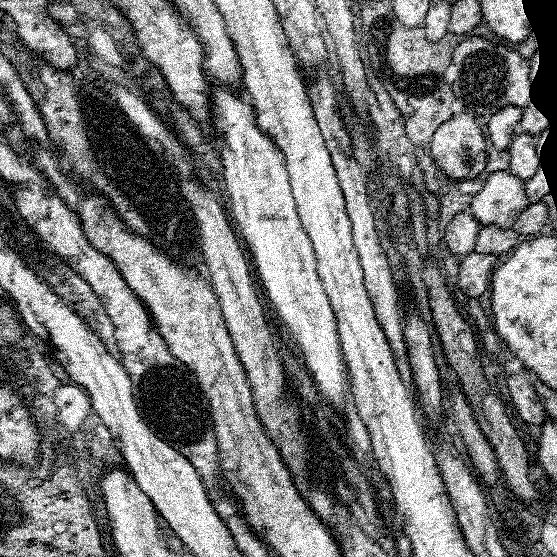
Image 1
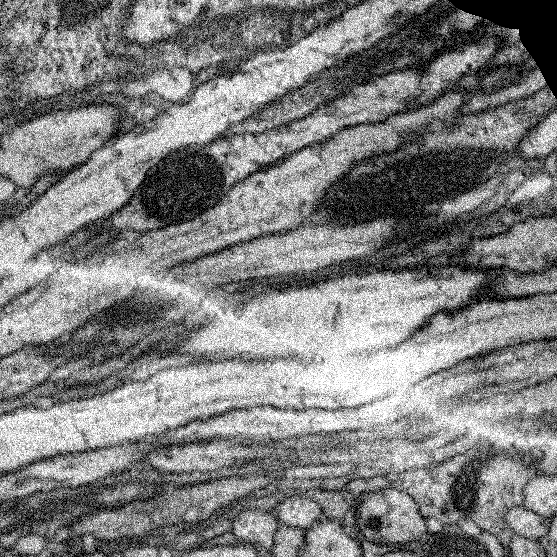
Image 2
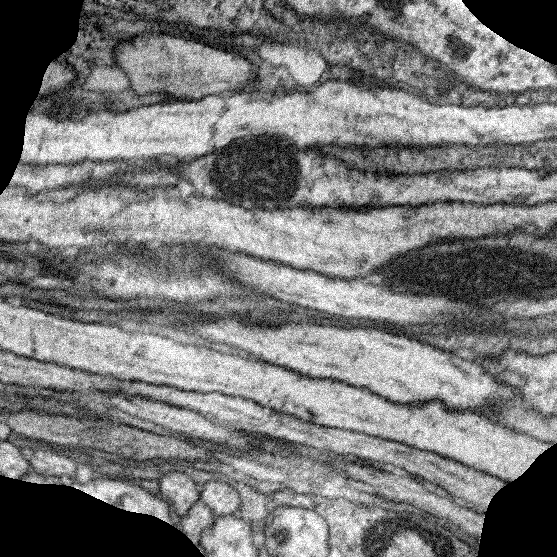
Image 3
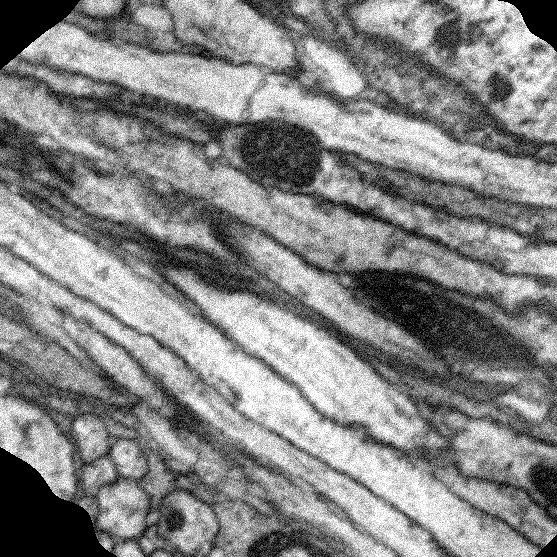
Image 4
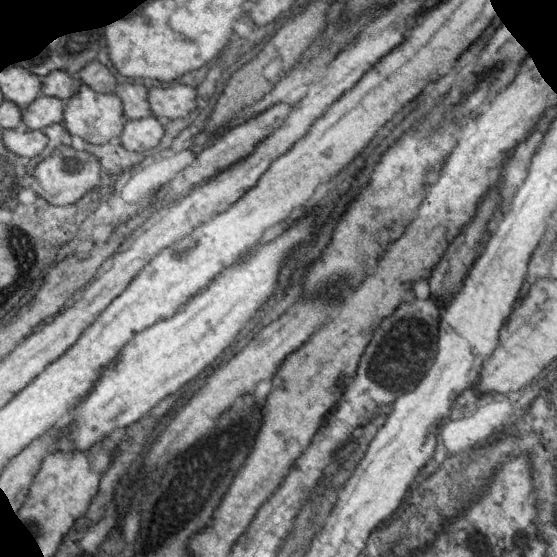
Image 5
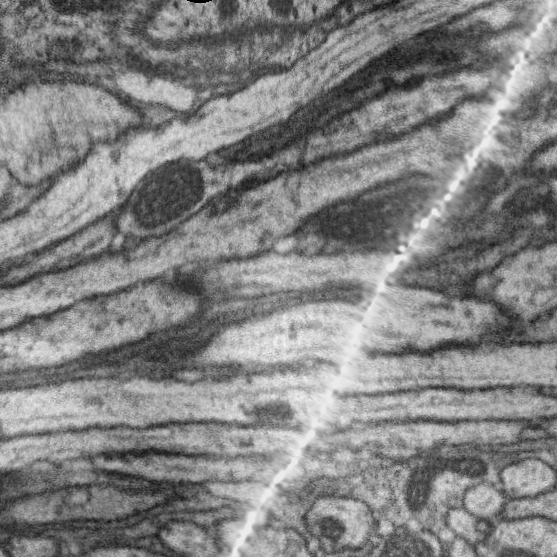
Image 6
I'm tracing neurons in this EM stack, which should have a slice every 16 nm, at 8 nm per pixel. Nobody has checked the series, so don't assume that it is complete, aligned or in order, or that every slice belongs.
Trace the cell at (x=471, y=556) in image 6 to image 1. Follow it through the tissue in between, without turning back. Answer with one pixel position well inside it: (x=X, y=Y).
(x=466, y=13)

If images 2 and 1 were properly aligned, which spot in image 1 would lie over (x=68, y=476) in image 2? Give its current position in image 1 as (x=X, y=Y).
(x=476, y=509)

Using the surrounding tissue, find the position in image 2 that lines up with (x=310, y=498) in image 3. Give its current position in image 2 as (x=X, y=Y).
(x=382, y=478)

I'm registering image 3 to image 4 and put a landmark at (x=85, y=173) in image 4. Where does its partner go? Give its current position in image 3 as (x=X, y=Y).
(x=81, y=263)

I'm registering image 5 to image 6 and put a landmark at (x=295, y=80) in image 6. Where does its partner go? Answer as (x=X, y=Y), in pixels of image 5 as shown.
(x=353, y=530)

